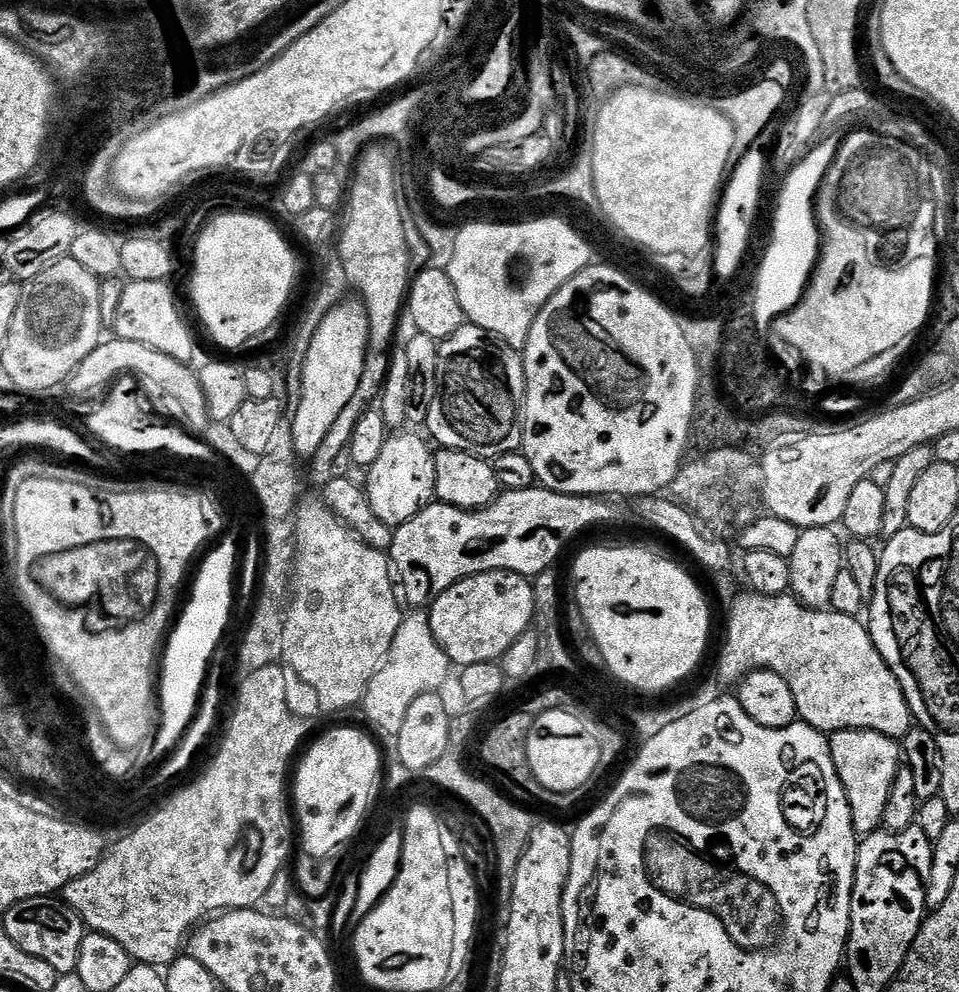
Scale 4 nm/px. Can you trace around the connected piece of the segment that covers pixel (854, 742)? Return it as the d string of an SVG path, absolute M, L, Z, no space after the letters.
M861 728L831 733L828 745L835 779L846 790L850 818L857 837L869 836L883 825L886 798L890 796L890 786L894 786L894 778L902 767L901 745L893 737Z

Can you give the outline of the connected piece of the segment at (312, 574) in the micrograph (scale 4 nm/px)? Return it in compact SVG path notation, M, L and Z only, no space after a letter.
M301 499L294 513L294 548L296 551L294 556L294 578L296 574L296 593L291 593L290 603L287 605L286 615L284 617L284 629L282 630L281 636L282 660L286 665L287 671L291 673L293 677L296 675L306 687L312 688L313 694L316 695L317 702L320 703L326 711L340 712L343 708L354 707L355 704L357 707L357 705L363 701L364 692L368 689L368 683L372 681L374 674L388 657L388 651L394 642L394 634L398 634L398 626L402 619L402 611L400 612L400 604L396 601L396 592L398 596L398 588L394 583L394 572L390 567L389 553L379 552L374 546L367 544L365 540L352 531L349 525L343 523L340 517L337 516L327 504L321 502L319 499L316 500Z

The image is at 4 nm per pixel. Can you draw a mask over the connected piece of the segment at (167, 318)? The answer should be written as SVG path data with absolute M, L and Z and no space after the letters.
M128 280L125 283L124 289L122 290L122 298L118 304L117 316L114 317L111 327L116 330L114 332L115 339L117 340L129 340L130 342L142 342L146 346L150 346L154 350L158 350L162 354L166 354L170 358L174 358L175 360L179 360L181 362L191 361L192 351L195 350L196 344L192 341L192 332L188 329L188 324L186 321L180 317L180 308L176 305L176 296L172 293L171 283L165 282L163 280L159 280L158 282L138 282L137 280Z

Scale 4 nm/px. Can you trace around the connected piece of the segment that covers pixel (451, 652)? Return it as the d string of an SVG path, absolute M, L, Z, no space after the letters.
M483 572L462 578L450 590L433 599L427 609L430 630L448 655L453 665L465 668L474 666L474 662L496 662L518 642L518 638L533 627L535 614L535 590L533 581L517 572Z

